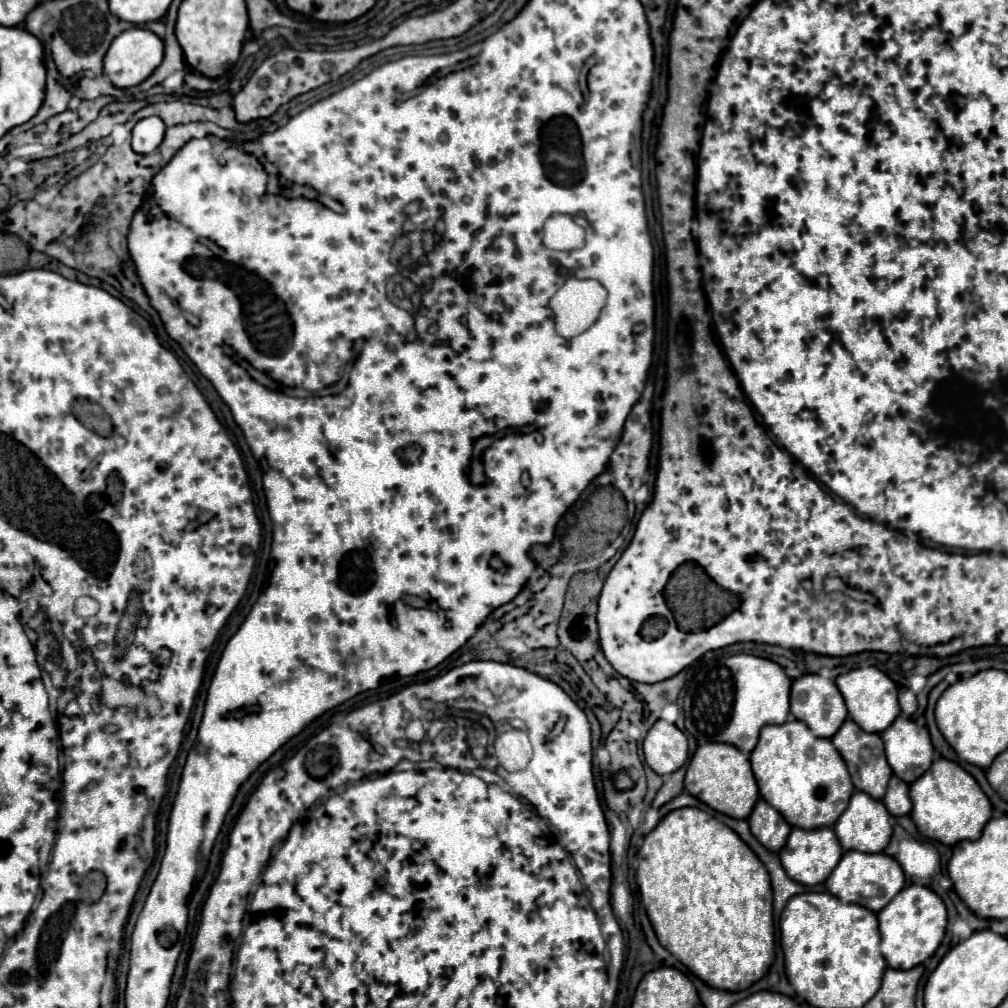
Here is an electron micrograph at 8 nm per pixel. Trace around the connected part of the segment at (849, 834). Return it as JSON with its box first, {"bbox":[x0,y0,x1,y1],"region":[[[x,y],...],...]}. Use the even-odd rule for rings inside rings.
{"bbox":[833,791,891,853],"region":[[[855,791],[849,807],[833,825],[833,831],[845,851],[881,853],[891,841],[891,815],[881,801]]]}

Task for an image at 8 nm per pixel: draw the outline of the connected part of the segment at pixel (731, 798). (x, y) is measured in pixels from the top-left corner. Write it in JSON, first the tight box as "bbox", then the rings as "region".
{"bbox":[685,743,759,819],"region":[[[705,743],[695,751],[687,767],[685,791],[733,819],[747,819],[759,801],[759,789],[751,771],[749,755],[727,743]]]}

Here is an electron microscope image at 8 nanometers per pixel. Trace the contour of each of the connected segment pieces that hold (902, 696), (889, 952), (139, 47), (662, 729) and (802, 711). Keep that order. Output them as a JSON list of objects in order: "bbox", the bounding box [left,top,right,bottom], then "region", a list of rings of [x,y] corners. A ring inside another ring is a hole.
[{"bbox":[899,687,917,717],"region":[[[901,687],[899,689],[899,705],[901,705],[901,711],[905,717],[911,717],[915,711],[917,711],[917,697],[911,689],[907,687]]]},{"bbox":[877,885,947,971],"region":[[[909,885],[901,889],[895,899],[877,913],[879,931],[881,931],[881,955],[887,961],[887,967],[907,971],[925,963],[945,937],[947,909],[945,903],[927,887]]]},{"bbox":[105,27,163,89],"region":[[[133,27],[125,31],[125,35],[113,39],[113,47],[109,47],[105,55],[105,75],[115,87],[127,89],[143,83],[161,65],[161,61],[163,61],[163,41],[153,31]]]},{"bbox":[643,721,689,775],"region":[[[657,721],[643,741],[645,761],[657,775],[669,775],[685,765],[689,757],[687,737],[671,723]]]},{"bbox":[791,675,847,739],"region":[[[803,675],[801,679],[793,681],[791,713],[797,721],[803,721],[817,737],[823,739],[831,739],[839,731],[841,723],[847,721],[847,707],[837,685],[831,679],[825,679],[821,675]]]}]

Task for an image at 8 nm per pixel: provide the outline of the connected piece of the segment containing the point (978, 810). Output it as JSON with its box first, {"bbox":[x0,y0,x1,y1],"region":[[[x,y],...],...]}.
{"bbox":[909,757,993,845],"region":[[[939,757],[937,761],[933,761],[929,771],[921,775],[921,779],[917,779],[909,789],[913,801],[911,819],[917,825],[919,833],[943,845],[955,845],[965,839],[979,839],[985,823],[991,819],[993,809],[987,795],[965,769],[949,759]]]}

